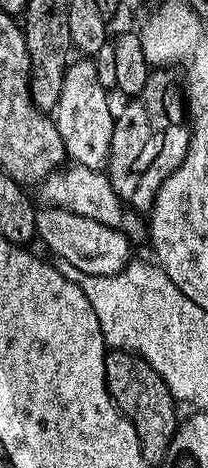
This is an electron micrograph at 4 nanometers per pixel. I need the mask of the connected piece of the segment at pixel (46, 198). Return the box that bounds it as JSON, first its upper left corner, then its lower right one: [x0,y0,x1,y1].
[39,165,147,244]

